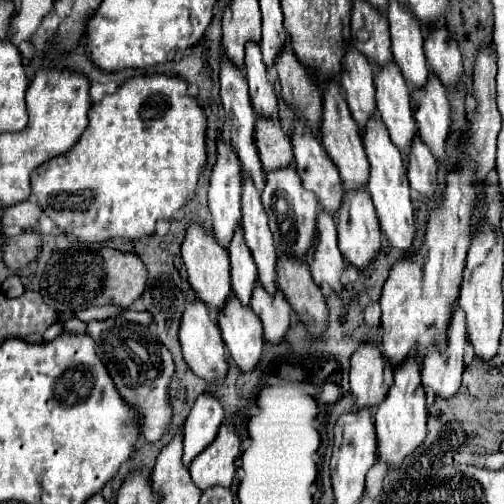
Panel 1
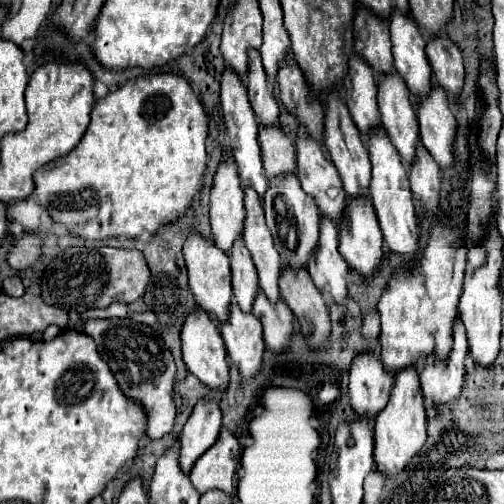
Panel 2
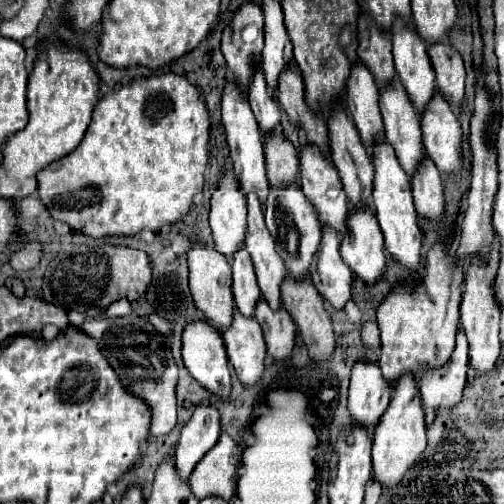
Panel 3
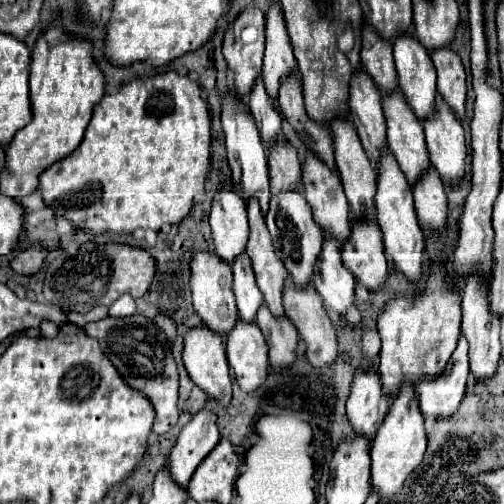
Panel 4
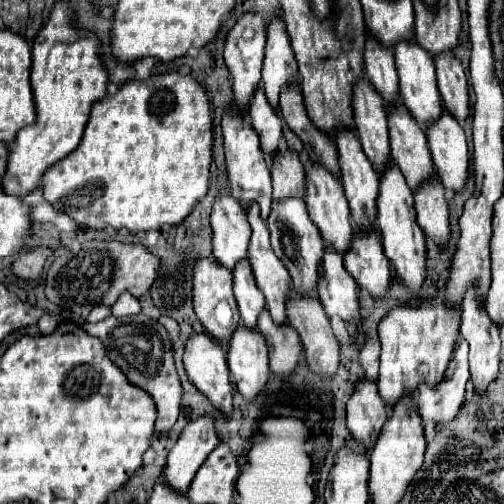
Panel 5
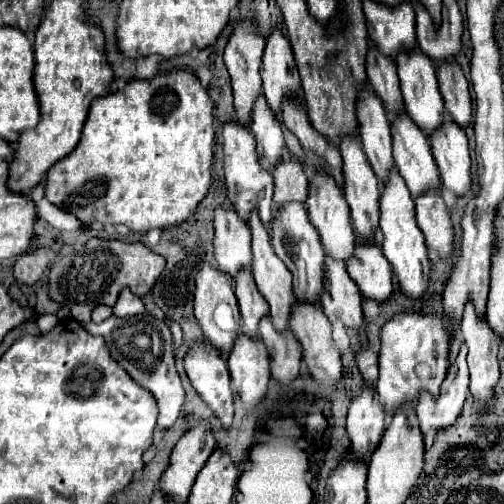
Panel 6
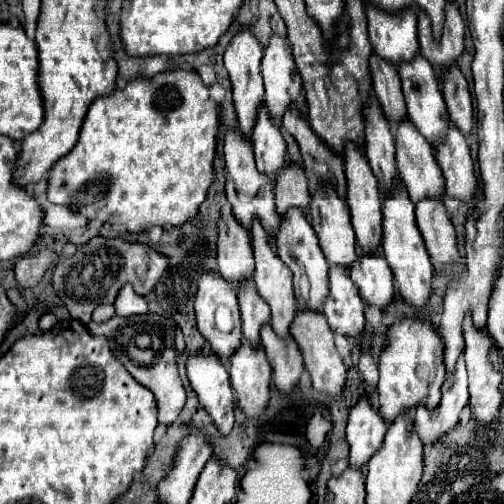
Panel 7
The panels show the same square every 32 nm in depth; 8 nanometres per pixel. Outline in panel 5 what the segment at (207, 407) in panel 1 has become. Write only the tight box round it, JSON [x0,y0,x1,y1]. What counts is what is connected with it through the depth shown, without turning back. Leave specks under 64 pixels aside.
[162,416,218,494]

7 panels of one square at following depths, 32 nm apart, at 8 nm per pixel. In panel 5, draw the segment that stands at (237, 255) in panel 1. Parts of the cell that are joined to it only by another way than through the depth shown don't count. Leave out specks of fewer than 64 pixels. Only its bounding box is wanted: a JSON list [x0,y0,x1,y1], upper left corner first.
[234,264,266,330]

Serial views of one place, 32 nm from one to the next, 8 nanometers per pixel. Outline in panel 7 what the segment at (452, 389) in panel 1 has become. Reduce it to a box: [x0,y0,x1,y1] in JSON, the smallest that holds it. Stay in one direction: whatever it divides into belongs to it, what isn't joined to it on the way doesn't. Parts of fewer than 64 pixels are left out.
[414,358,468,448]

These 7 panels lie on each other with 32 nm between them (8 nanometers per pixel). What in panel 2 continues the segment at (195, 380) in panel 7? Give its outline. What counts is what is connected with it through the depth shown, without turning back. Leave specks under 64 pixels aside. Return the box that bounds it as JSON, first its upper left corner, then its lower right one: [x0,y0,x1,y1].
[180,310,230,392]

